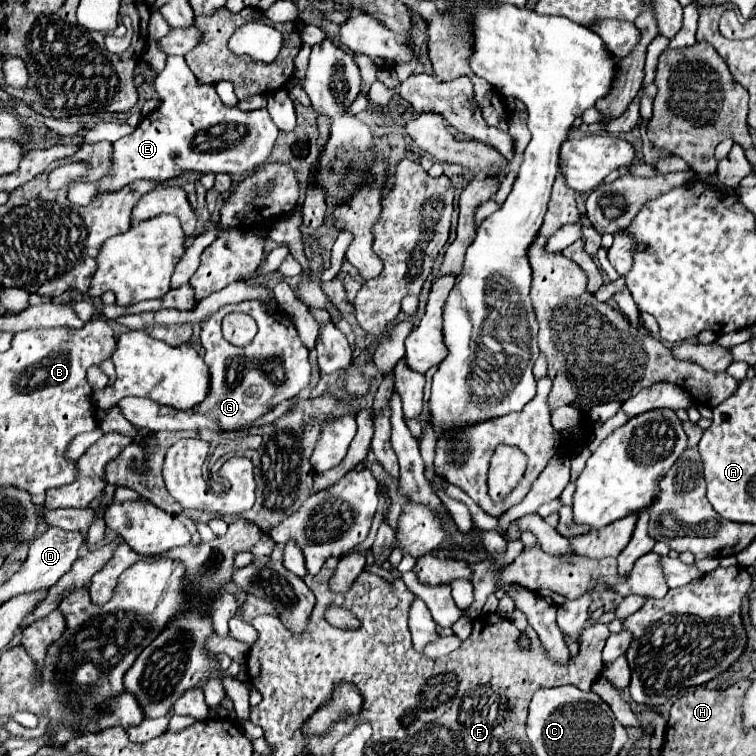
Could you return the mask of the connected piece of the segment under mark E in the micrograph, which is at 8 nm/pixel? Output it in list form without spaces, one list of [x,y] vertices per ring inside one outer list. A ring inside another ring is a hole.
[[[167,56],[165,70],[155,78],[155,90],[161,106],[145,116],[133,134],[113,142],[111,174],[97,184],[73,184],[67,198],[77,206],[87,206],[101,190],[119,190],[133,180],[151,178],[165,182],[179,176],[183,170],[213,172],[241,176],[263,166],[277,140],[277,126],[267,110],[243,112],[237,106],[225,106],[213,84],[197,82],[183,56]]]

